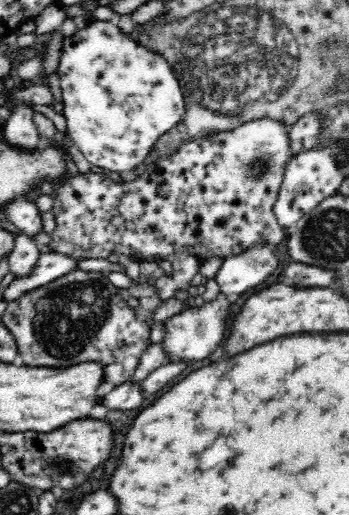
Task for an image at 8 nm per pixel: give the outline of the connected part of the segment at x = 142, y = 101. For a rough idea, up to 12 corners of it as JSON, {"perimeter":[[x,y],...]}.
{"perimeter":[[115,20],[56,71],[90,164],[135,171],[184,118],[173,66]]}

